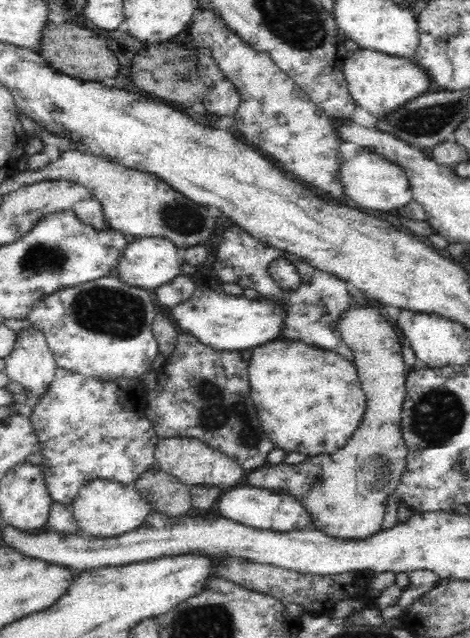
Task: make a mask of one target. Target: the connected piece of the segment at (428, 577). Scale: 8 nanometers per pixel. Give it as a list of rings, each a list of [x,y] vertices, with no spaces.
[[[416,569],[408,572],[410,586],[406,586],[400,594],[395,605],[386,607],[380,611],[380,619],[386,622],[390,618],[402,615],[405,608],[412,604],[413,600],[420,598],[425,592],[436,588],[436,584],[443,580],[438,573],[430,569]]]

